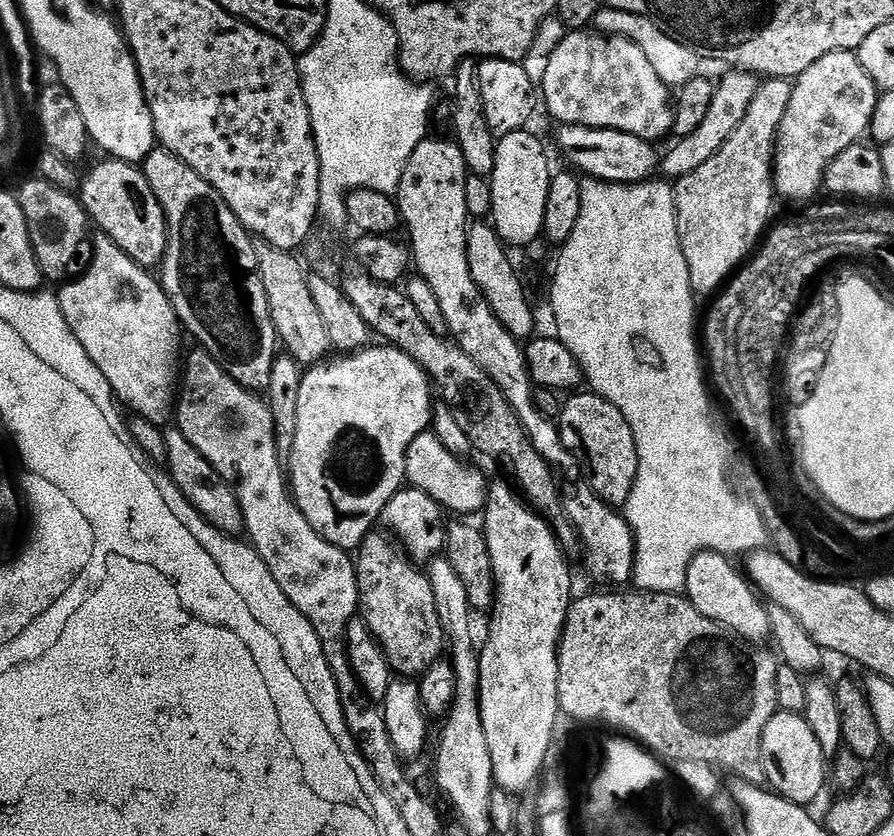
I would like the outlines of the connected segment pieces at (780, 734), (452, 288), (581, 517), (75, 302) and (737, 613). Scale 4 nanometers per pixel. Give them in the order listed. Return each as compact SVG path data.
M784 710L777 711L770 722L766 722L766 730L762 734L762 750L764 760L772 763L767 783L787 800L793 800L795 804L811 805L811 800L824 788L826 759L805 717Z
M425 138L418 150L410 154L398 193L400 219L412 239L410 251L415 271L438 297L451 337L502 390L531 444L552 467L570 472L575 455L562 442L559 427L546 419L535 404L535 389L521 343L498 321L471 276L467 261L470 217L466 206L466 182L470 173L460 145L452 138L432 139Z
M580 496L572 504L570 519L583 541L583 555L588 558L588 572L604 586L624 586L632 578L632 567L636 564L636 539L632 537L632 527L627 519L620 516L615 507L605 504L599 496Z
M103 234L97 235L96 257L92 260L92 269L85 276L69 279L63 285L64 288L58 292L60 301L60 309L66 318L66 322L70 326L70 330L74 334L74 338L78 338L78 342L82 342L82 350L86 350L86 354L90 354L90 362L94 362L94 366L98 366L100 376L106 382L110 382L113 393L121 405L133 408L138 415L144 420L149 420L152 424L167 425L173 419L174 409L178 403L178 381L182 376L182 352L180 356L180 332L182 336L182 325L180 319L176 317L176 312L172 308L168 296L164 293L164 285L151 271L140 268L134 261L130 259L112 240Z
M700 552L688 564L688 573L684 579L686 599L692 603L694 610L715 624L720 624L749 641L759 641L759 636L767 637L768 608L762 603L761 597L754 591L753 585L746 579L745 573L740 572L732 564L725 553Z

